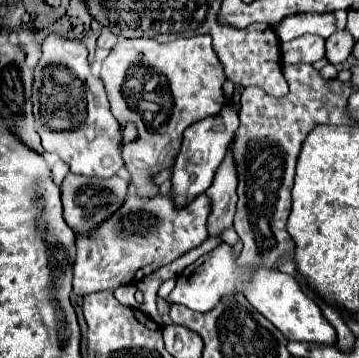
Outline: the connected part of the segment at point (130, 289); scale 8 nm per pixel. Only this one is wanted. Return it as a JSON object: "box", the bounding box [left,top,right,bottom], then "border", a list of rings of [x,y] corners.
{"box":[115,285,139,309],"border":[[[125,285],[125,287],[121,287],[121,289],[117,289],[117,291],[115,291],[115,297],[117,297],[123,305],[137,309],[137,307],[139,307],[139,303],[135,301],[135,291],[137,291],[137,287],[135,287],[135,285]]]}

